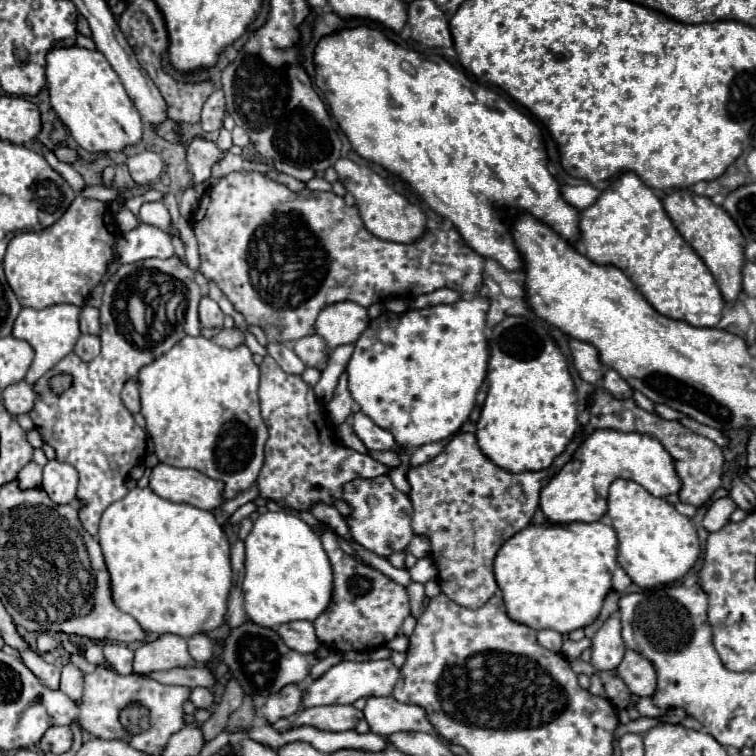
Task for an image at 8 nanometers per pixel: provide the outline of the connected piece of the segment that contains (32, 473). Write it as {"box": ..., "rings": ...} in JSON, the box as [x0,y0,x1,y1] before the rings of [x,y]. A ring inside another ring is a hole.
{"box":[17,461,41,489],"rings":[[[31,461],[31,463],[27,463],[27,465],[21,469],[21,473],[19,473],[17,479],[19,479],[21,489],[37,487],[37,485],[41,485],[41,467]]]}

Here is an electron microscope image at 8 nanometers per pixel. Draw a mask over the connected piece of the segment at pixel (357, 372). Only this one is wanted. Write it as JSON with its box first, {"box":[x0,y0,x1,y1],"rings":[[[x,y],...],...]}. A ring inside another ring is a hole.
{"box":[347,295,489,449],"rings":[[[481,295],[461,299],[453,305],[435,305],[409,309],[405,313],[381,313],[369,323],[369,329],[355,341],[355,351],[347,365],[349,393],[367,417],[381,429],[387,429],[395,443],[407,449],[441,441],[453,435],[469,419],[477,391],[487,373],[489,345],[483,335],[489,301]]]}

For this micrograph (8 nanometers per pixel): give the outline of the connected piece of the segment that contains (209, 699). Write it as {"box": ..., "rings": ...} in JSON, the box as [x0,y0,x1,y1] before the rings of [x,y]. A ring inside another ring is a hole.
{"box":[191,687,215,709],"rings":[[[195,687],[193,693],[191,693],[191,701],[199,707],[199,709],[211,709],[213,703],[215,703],[215,697],[209,689],[203,689],[203,687]]]}

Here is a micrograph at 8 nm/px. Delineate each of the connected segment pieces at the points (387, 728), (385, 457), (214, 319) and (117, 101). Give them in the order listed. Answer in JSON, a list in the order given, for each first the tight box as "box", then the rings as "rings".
[{"box":[363,697,433,735],"rings":[[[371,697],[367,699],[363,707],[363,717],[369,723],[369,731],[375,735],[391,735],[395,731],[423,731],[423,733],[433,733],[433,725],[425,721],[425,711],[417,709],[417,705],[405,705],[395,701],[393,697]]]},{"box":[367,451,399,467],"rings":[[[367,451],[373,459],[377,459],[379,463],[387,465],[387,467],[399,467],[399,457],[391,451]]]},{"box":[199,297,223,329],"rings":[[[203,297],[199,303],[199,321],[203,327],[211,327],[211,329],[221,329],[223,327],[223,311],[219,309],[219,305],[209,299]]]},{"box":[47,47,143,153],"rings":[[[53,47],[47,53],[47,89],[51,97],[51,107],[57,111],[59,119],[71,131],[75,141],[91,153],[121,151],[133,145],[143,135],[143,123],[133,107],[125,87],[121,85],[113,67],[105,61],[103,53],[97,49],[73,47]]]}]

